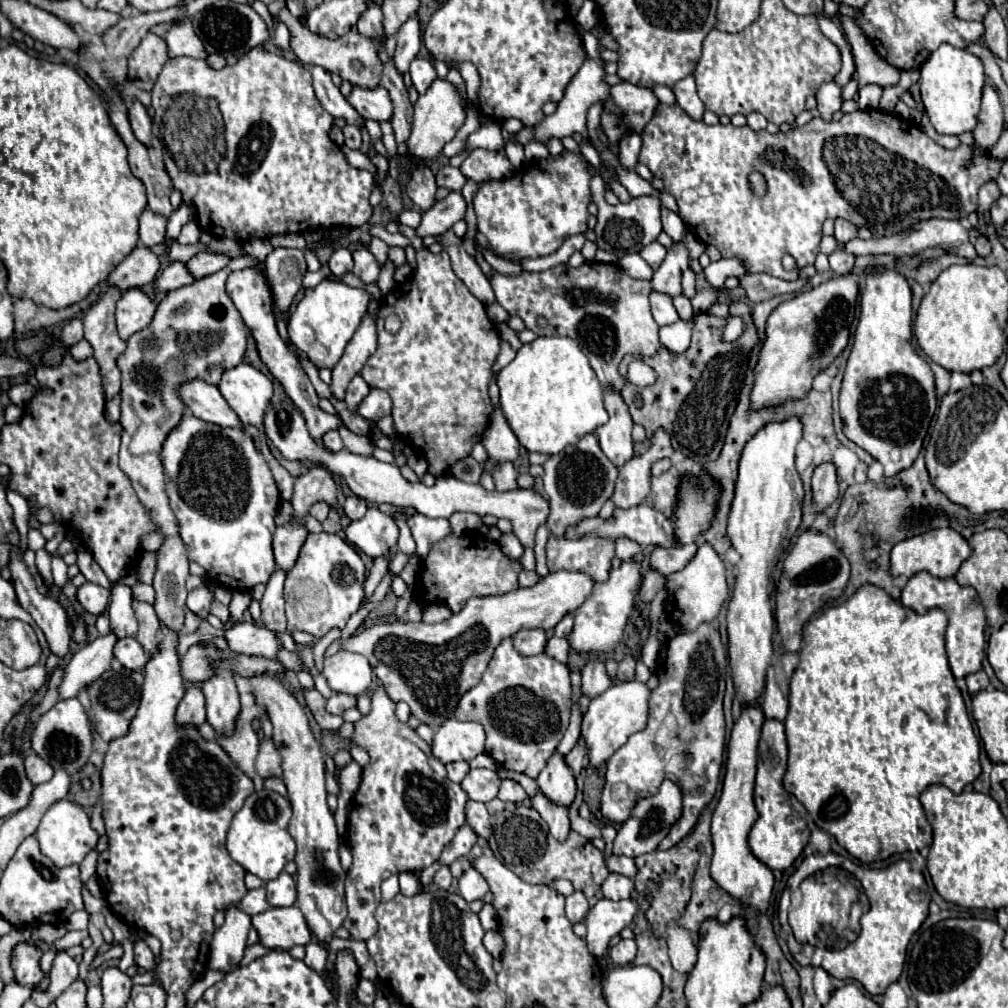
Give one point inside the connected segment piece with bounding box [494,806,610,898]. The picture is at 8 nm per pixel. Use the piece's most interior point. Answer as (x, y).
(527, 848)

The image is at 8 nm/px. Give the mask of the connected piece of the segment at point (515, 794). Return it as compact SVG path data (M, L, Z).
M504 780L502 786L500 786L500 792L498 792L498 798L504 800L504 802L514 802L514 804L520 804L528 798L528 794L522 790L522 786L514 780Z

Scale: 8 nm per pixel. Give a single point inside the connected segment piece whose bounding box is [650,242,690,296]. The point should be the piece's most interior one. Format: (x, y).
(666, 279)

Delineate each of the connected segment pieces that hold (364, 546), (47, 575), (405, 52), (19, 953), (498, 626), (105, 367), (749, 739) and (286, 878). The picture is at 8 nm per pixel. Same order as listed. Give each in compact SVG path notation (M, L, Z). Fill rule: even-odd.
M376 506L368 508L362 520L352 522L346 528L348 542L358 546L370 558L378 558L390 552L392 546L398 542L398 526L390 514L380 512Z
M42 548L42 550L36 552L38 572L40 572L42 578L44 578L44 584L46 584L48 592L54 588L54 578L52 578L52 568L50 568L50 558L52 558L52 554L50 554L46 548Z
M412 16L400 30L398 30L398 44L394 52L394 66L400 74L406 74L410 62L416 58L420 50L420 24L418 18Z
M24 942L16 944L12 968L16 972L18 984L36 986L44 978L44 972L40 970L40 956L42 956L42 952L36 946L30 946Z
M554 572L548 574L544 580L540 580L536 586L530 588L518 588L514 592L502 594L502 596L482 596L482 598L470 598L468 604L458 612L452 614L444 622L426 624L426 622L380 622L370 628L364 628L360 634L354 634L346 640L342 640L342 648L350 652L364 654L380 682L380 686L386 690L390 700L394 702L406 702L412 710L412 716L418 718L422 724L428 724L432 728L440 728L444 720L454 718L456 704L464 692L474 688L480 682L480 676L484 674L492 652L504 638L512 638L520 628L540 628L540 630L552 630L568 612L574 612L592 592L592 578L582 572Z
M108 286L106 292L102 294L102 298L84 314L84 338L94 348L94 360L100 366L100 374L102 374L102 380L104 380L104 396L106 396L106 400L112 400L112 396L116 396L116 392L120 392L120 370L116 366L116 360L126 350L126 342L118 336L116 324L114 324L114 308L116 308L116 300L120 300L120 296L122 296L120 288Z
M748 706L740 710L738 722L732 728L732 738L728 742L728 758L726 758L726 774L722 782L722 794L718 806L712 814L712 844L714 856L710 866L712 880L726 890L732 898L742 904L750 904L758 912L768 910L768 902L774 888L772 870L762 864L748 846L748 834L752 824L758 820L758 810L754 806L754 776L758 762L758 740L762 730L762 710L760 706Z
M280 872L278 878L266 884L270 906L292 906L296 902L296 882L288 872Z

